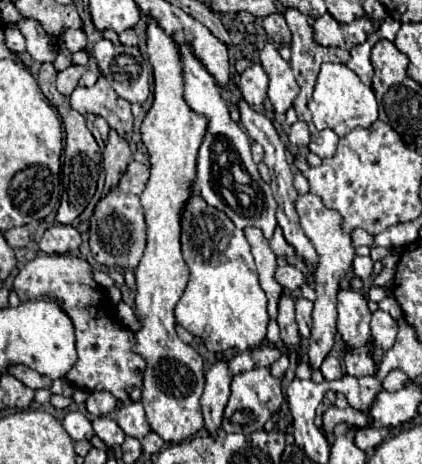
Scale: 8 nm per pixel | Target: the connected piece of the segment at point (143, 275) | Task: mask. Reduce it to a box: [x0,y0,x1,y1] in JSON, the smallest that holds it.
[134,16,206,444]

